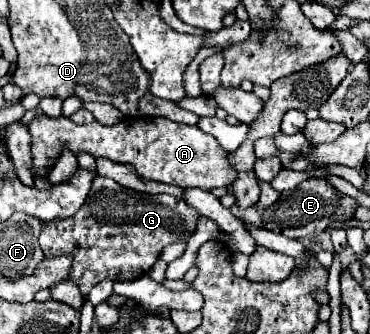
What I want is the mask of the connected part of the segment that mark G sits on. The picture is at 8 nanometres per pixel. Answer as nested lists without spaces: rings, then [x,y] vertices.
[[[98,175],[92,179],[90,193],[74,217],[44,223],[40,247],[46,257],[74,253],[70,279],[88,295],[102,279],[130,281],[146,275],[166,245],[188,241],[200,217],[202,215],[182,199],[136,193]]]

